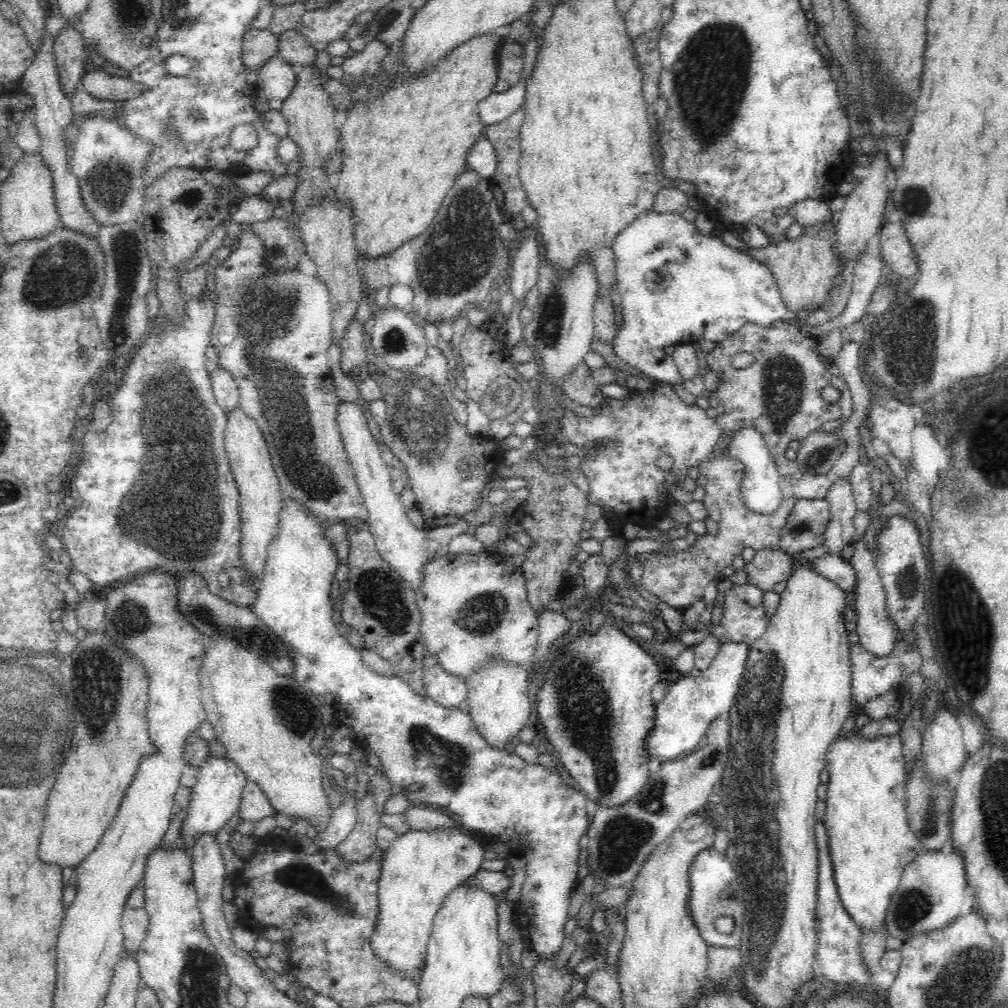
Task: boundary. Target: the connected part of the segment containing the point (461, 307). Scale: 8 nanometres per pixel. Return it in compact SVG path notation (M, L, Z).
M465 169L458 175L434 222L422 236L406 242L402 248L381 259L364 259L360 256L356 258L364 287L366 290L376 291L382 287L391 288L395 284L410 287L414 300L410 302L409 311L419 314L430 324L452 322L460 314L465 315L472 307L484 308L491 301L494 280L497 276L502 276L510 264L511 254L504 248L498 231L498 226L504 219L504 213L496 205L487 179L482 178L476 171Z

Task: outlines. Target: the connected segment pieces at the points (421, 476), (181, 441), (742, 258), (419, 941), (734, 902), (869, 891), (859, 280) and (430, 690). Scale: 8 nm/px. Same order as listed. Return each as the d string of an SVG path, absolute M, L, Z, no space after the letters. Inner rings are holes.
M373 369L371 374L381 386L382 399L387 406L387 416L379 425L382 441L391 450L393 456L400 460L406 468L410 488L416 497L415 508L422 513L424 528L454 526L463 519L466 513L474 514L478 510L476 497L502 466L503 451L497 442L488 436L470 435L467 427L458 424L452 416L452 409L444 400L444 394L440 394L440 388L434 387L434 383L428 381L426 377L422 377L416 383L403 383L402 381L393 382L378 369ZM462 464L466 464L469 472L473 474L471 479L465 480L462 477Z
M208 292L200 300L188 298L185 304L185 323L179 329L168 329L163 333L157 332L159 325L152 323L148 326L150 332L142 340L142 348L130 355L130 364L126 368L126 376L122 378L120 388L114 394L110 406L113 416L112 423L102 432L84 432L83 453L76 460L78 472L76 472L74 485L80 497L80 506L71 508L63 514L63 542L65 552L71 558L71 568L86 575L95 588L106 586L118 586L130 578L139 577L144 573L162 571L174 575L180 575L187 571L196 571L206 582L209 592L227 602L238 606L246 606L252 609L257 598L258 586L247 585L244 563L240 563L240 536L241 521L239 516L239 491L231 472L229 459L226 453L225 430L227 416L216 402L213 388L211 387L210 372L206 372L206 347L211 342L211 328L215 321L215 311L212 302L208 299Z
M654 210L641 214L624 230L617 234L617 237L613 240L612 249L614 250L615 257L615 271L617 276L617 290L620 292L622 297L622 324L619 331L614 336L612 342L612 349L618 358L622 362L628 363L629 366L637 368L640 372L649 375L655 380L662 382L669 382L669 384L683 384L682 377L676 369L673 358L668 358L664 348L675 345L676 343L693 343L697 344L700 341L709 340L710 342L719 343L727 338L730 338L737 330L740 330L746 323L756 323L762 328L770 326L772 322L776 320L792 320L795 318L794 313L790 313L784 305L784 301L780 296L778 285L774 275L770 272L770 269L762 263L758 263L756 259L745 254L741 250L729 248L726 246L722 238L714 237L710 234L702 234L698 231L698 228L694 224L688 223L682 215L678 213L658 213Z
M458 829L410 831L398 835L381 862L378 880L378 916L371 947L391 970L406 974L423 970L434 917L444 899L468 876L480 870L484 847Z
M713 847L704 848L694 856L694 860L688 868L688 883L690 883L690 894L688 894L686 907L688 907L692 922L699 930L705 944L724 948L738 946L740 934L742 934L744 907L739 878L729 858L724 852L719 852ZM720 916L733 918L735 926L730 934L721 934L715 928L715 921Z
M854 733L848 734L846 738L836 737L832 744L830 744L828 752L826 753L826 770L828 770L829 782L826 797L826 809L823 823L826 827L828 835L828 844L830 851L830 858L832 861L832 868L834 871L834 882L836 883L836 891L838 891L838 897L840 897L840 903L854 923L862 930L862 932L872 932L873 934L880 934L882 929L886 928L885 916L887 913L888 905L890 904L891 896L896 892L898 885L900 884L902 873L907 864L910 864L913 860L917 859L917 856L922 853L922 845L915 835L915 832L910 828L908 822L908 815L906 812L906 781L905 781L905 769L904 760L902 757L902 737L900 736L882 736L874 737L873 739L858 739Z
M864 254L855 260L851 272L851 293L843 311L826 323L813 326L807 331L810 339L820 342L833 329L843 329L850 323L864 318L873 292L882 282L882 267L885 266L882 258L872 254Z
M430 654L424 657L423 683L427 695L444 708L461 708L466 704L468 687L465 680L446 673L438 659Z

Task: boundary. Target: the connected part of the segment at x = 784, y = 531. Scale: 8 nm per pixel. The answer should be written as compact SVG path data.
M799 499L779 533L781 549L794 556L801 550L820 546L829 521L828 501Z

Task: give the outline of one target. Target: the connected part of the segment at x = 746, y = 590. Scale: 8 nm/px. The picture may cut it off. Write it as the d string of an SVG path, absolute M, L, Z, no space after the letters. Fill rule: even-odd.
M752 584L733 586L727 593L720 624L734 643L752 644L766 630L769 618L763 607L763 591Z

